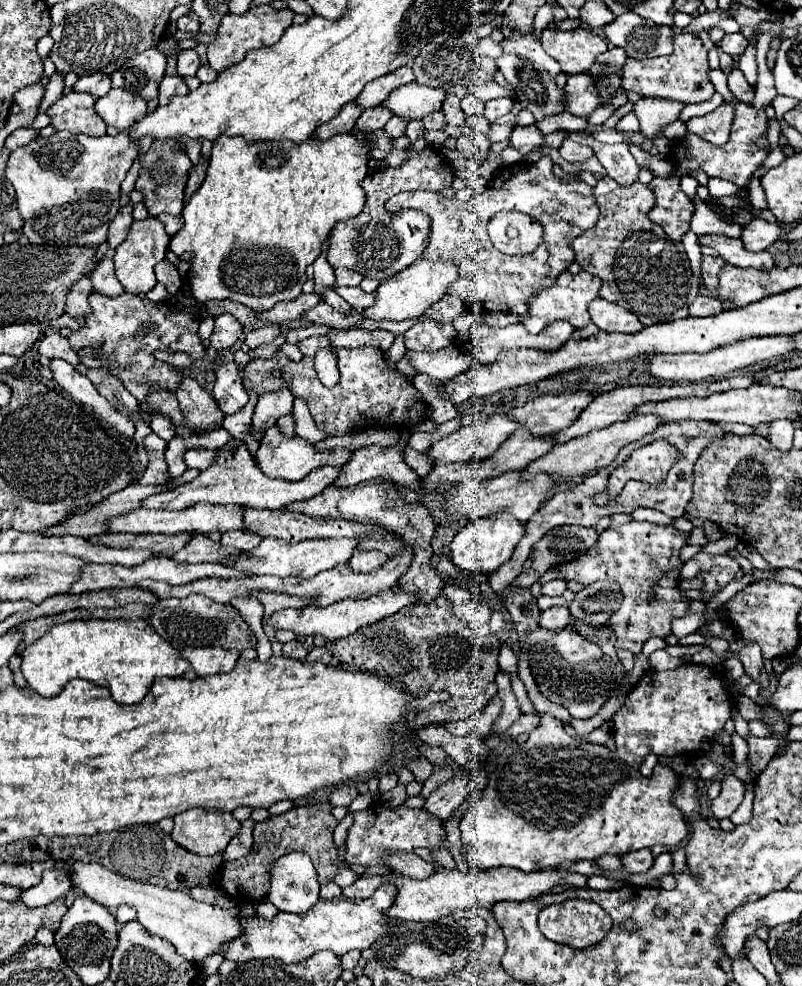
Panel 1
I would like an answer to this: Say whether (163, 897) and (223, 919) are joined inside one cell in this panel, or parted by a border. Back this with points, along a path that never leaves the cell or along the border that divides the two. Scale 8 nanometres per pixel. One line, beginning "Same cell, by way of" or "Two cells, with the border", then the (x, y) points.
Same cell, by way of (193, 912)

